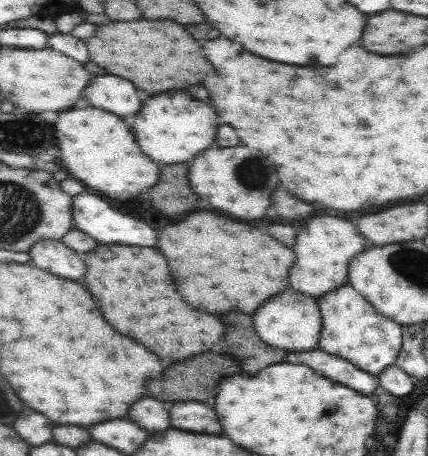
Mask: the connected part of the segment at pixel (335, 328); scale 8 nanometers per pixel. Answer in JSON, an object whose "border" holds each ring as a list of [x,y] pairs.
{"border":[[[348,284],[330,289],[330,292],[316,299],[322,326],[318,336],[320,350],[342,357],[356,368],[376,377],[381,370],[394,362],[402,348],[400,323],[380,314]]]}

